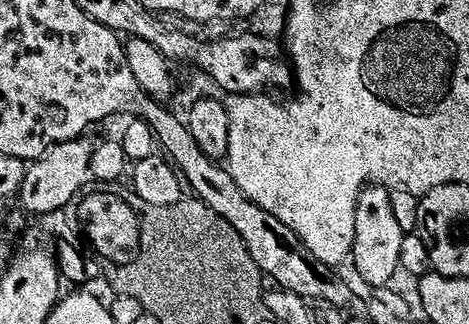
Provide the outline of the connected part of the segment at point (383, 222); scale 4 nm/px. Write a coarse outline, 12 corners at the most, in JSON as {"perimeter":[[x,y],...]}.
{"perimeter":[[385,187],[356,205],[352,263],[370,289],[400,271],[403,232]]}

